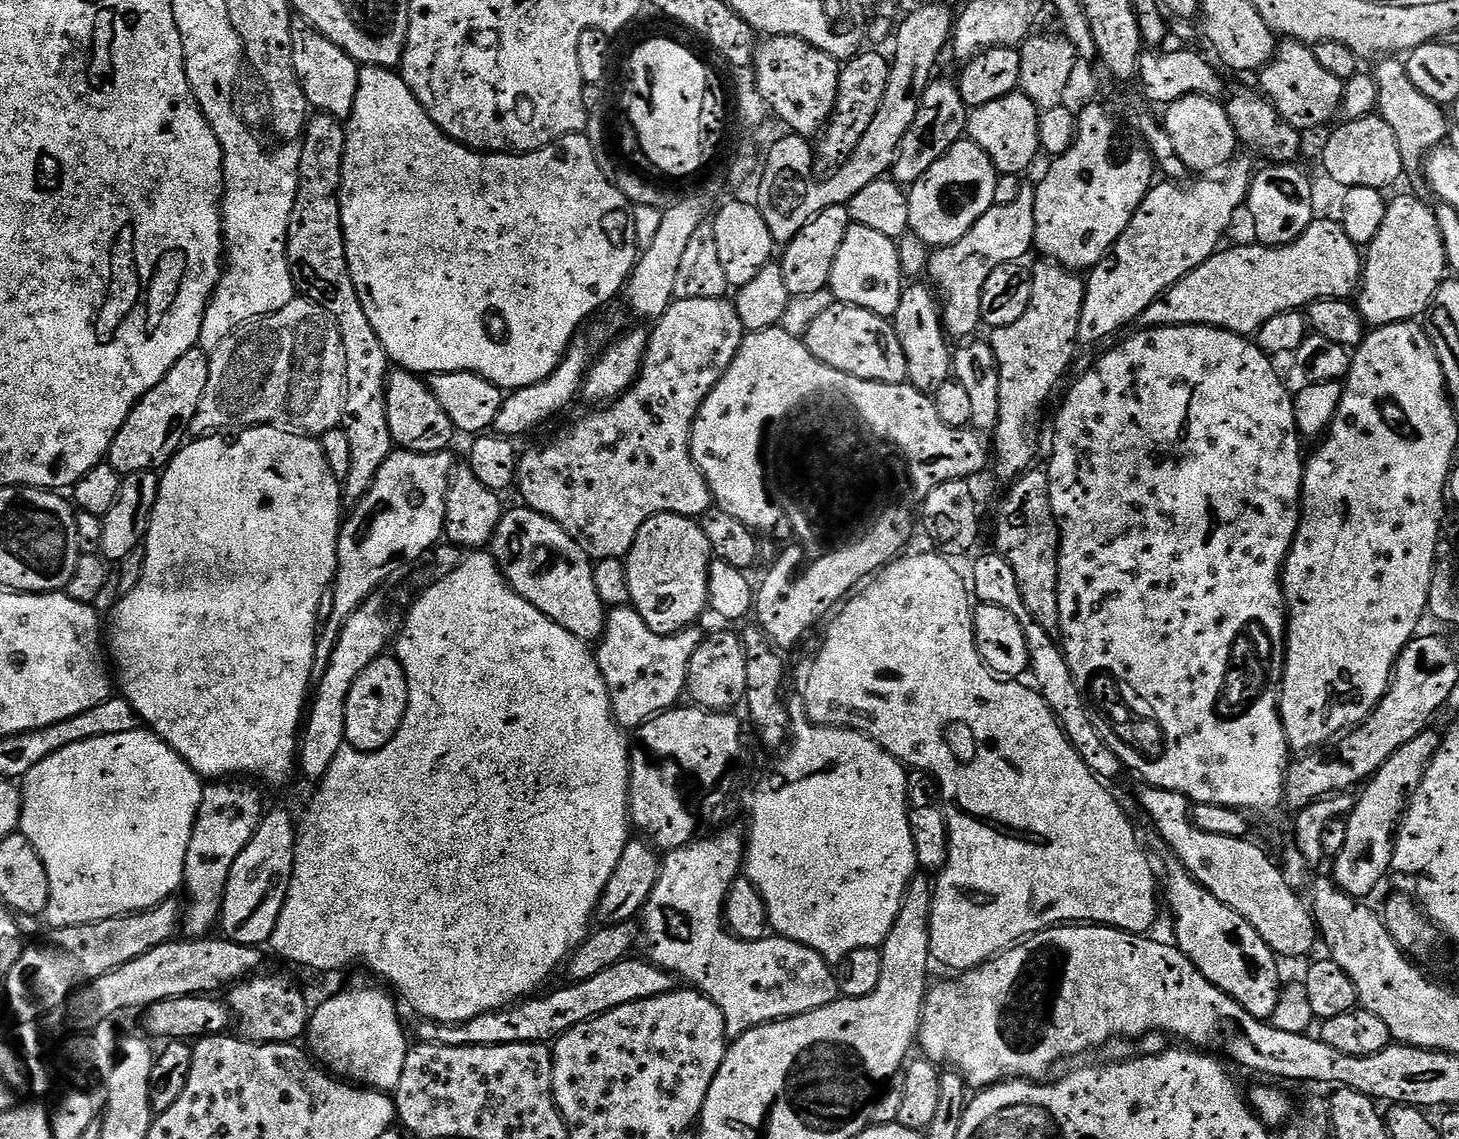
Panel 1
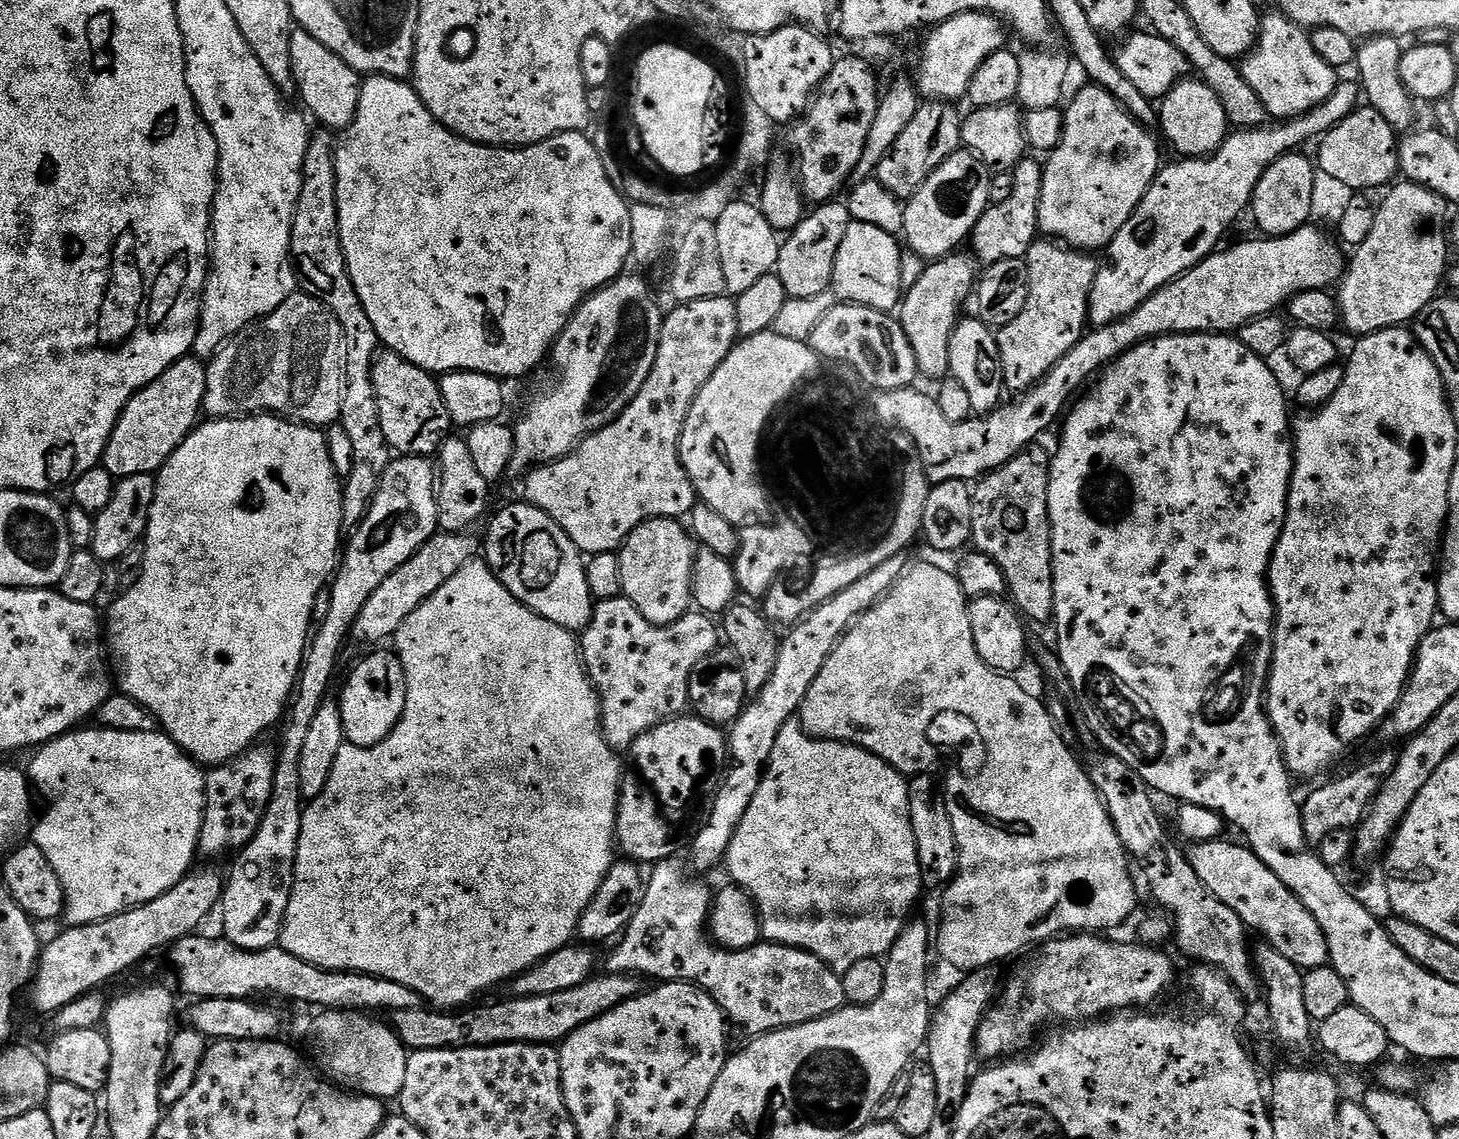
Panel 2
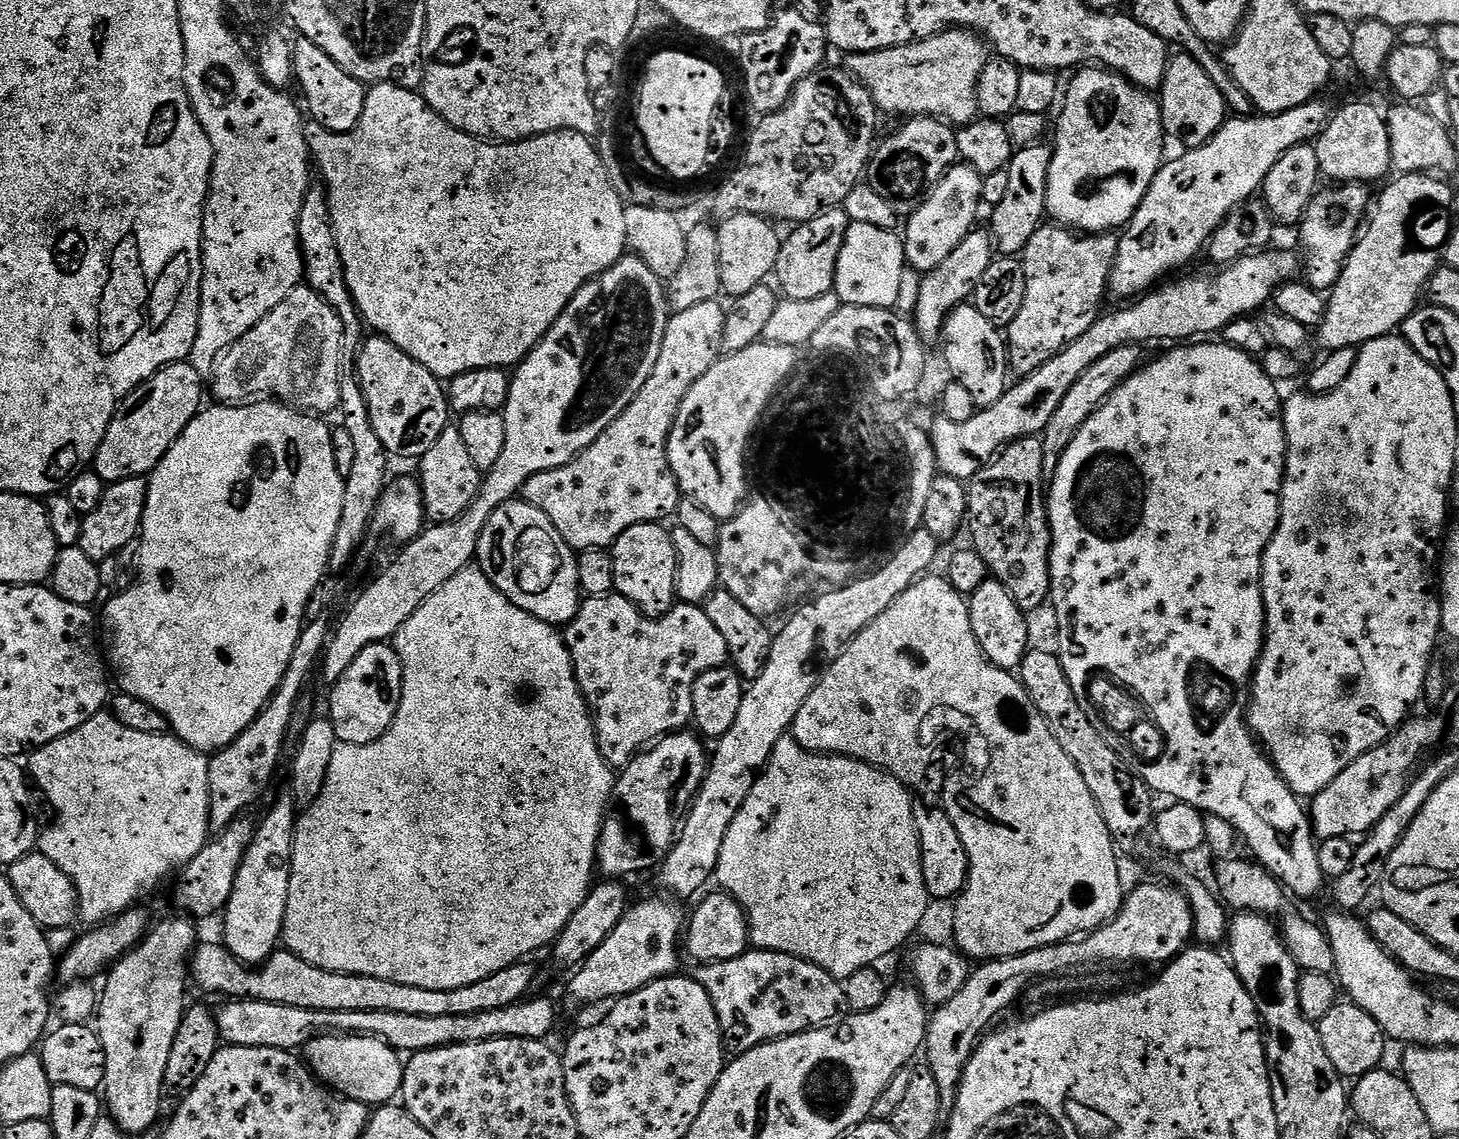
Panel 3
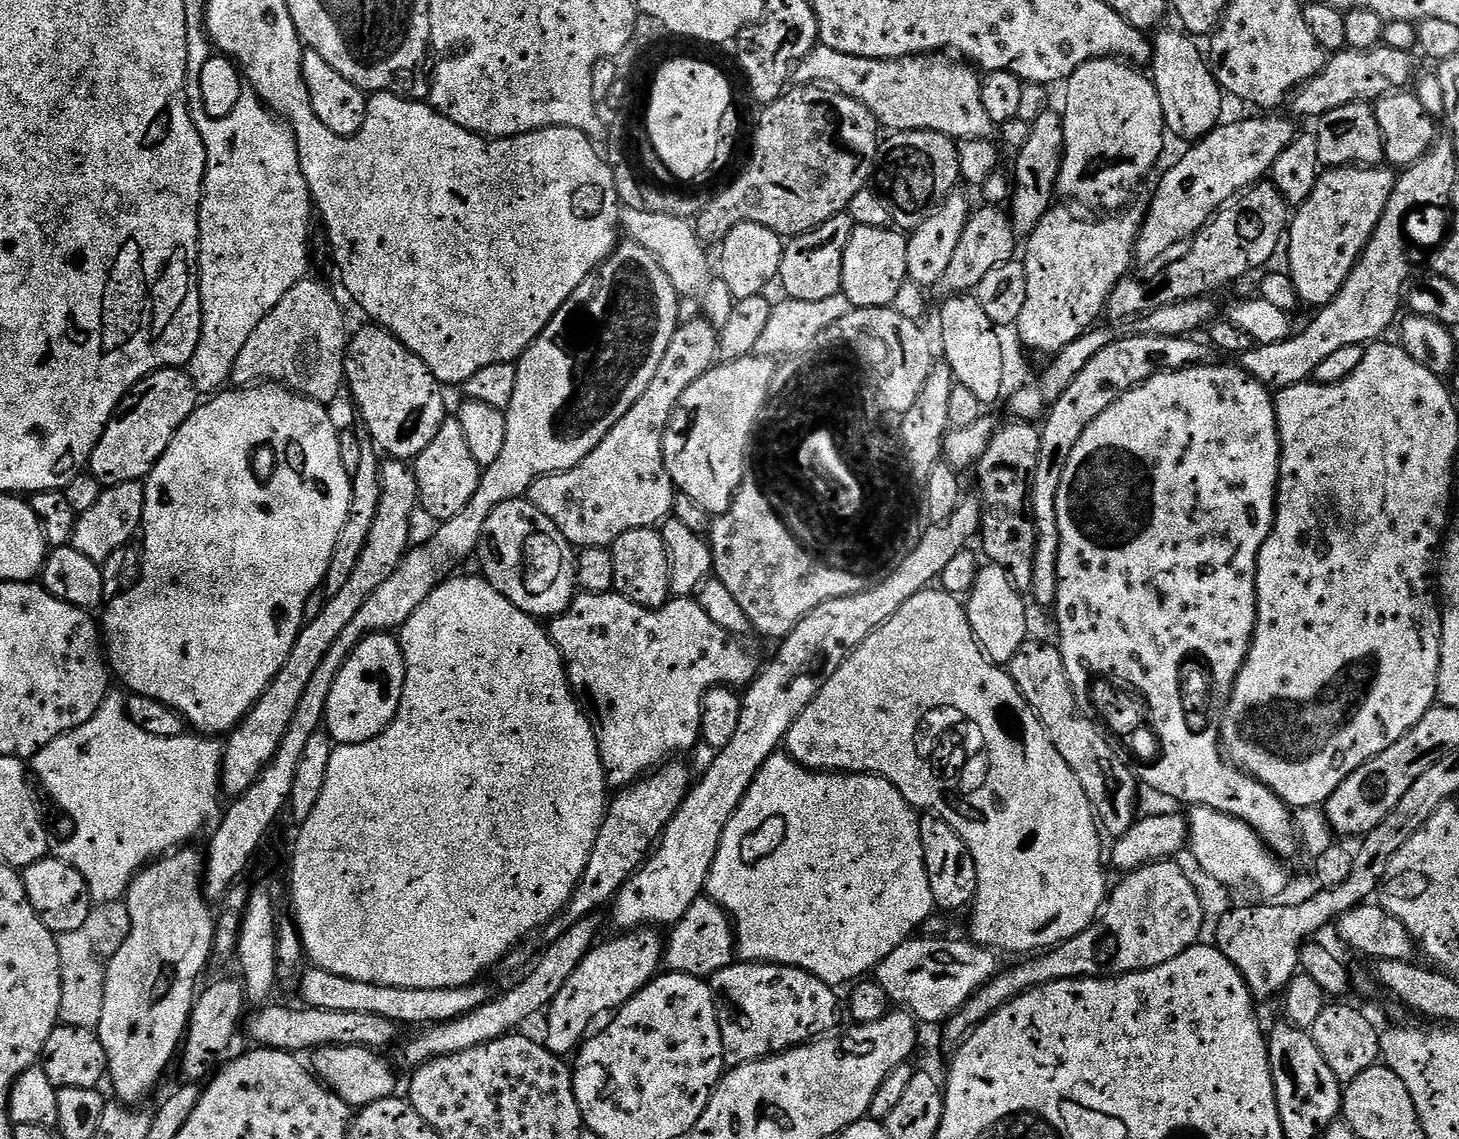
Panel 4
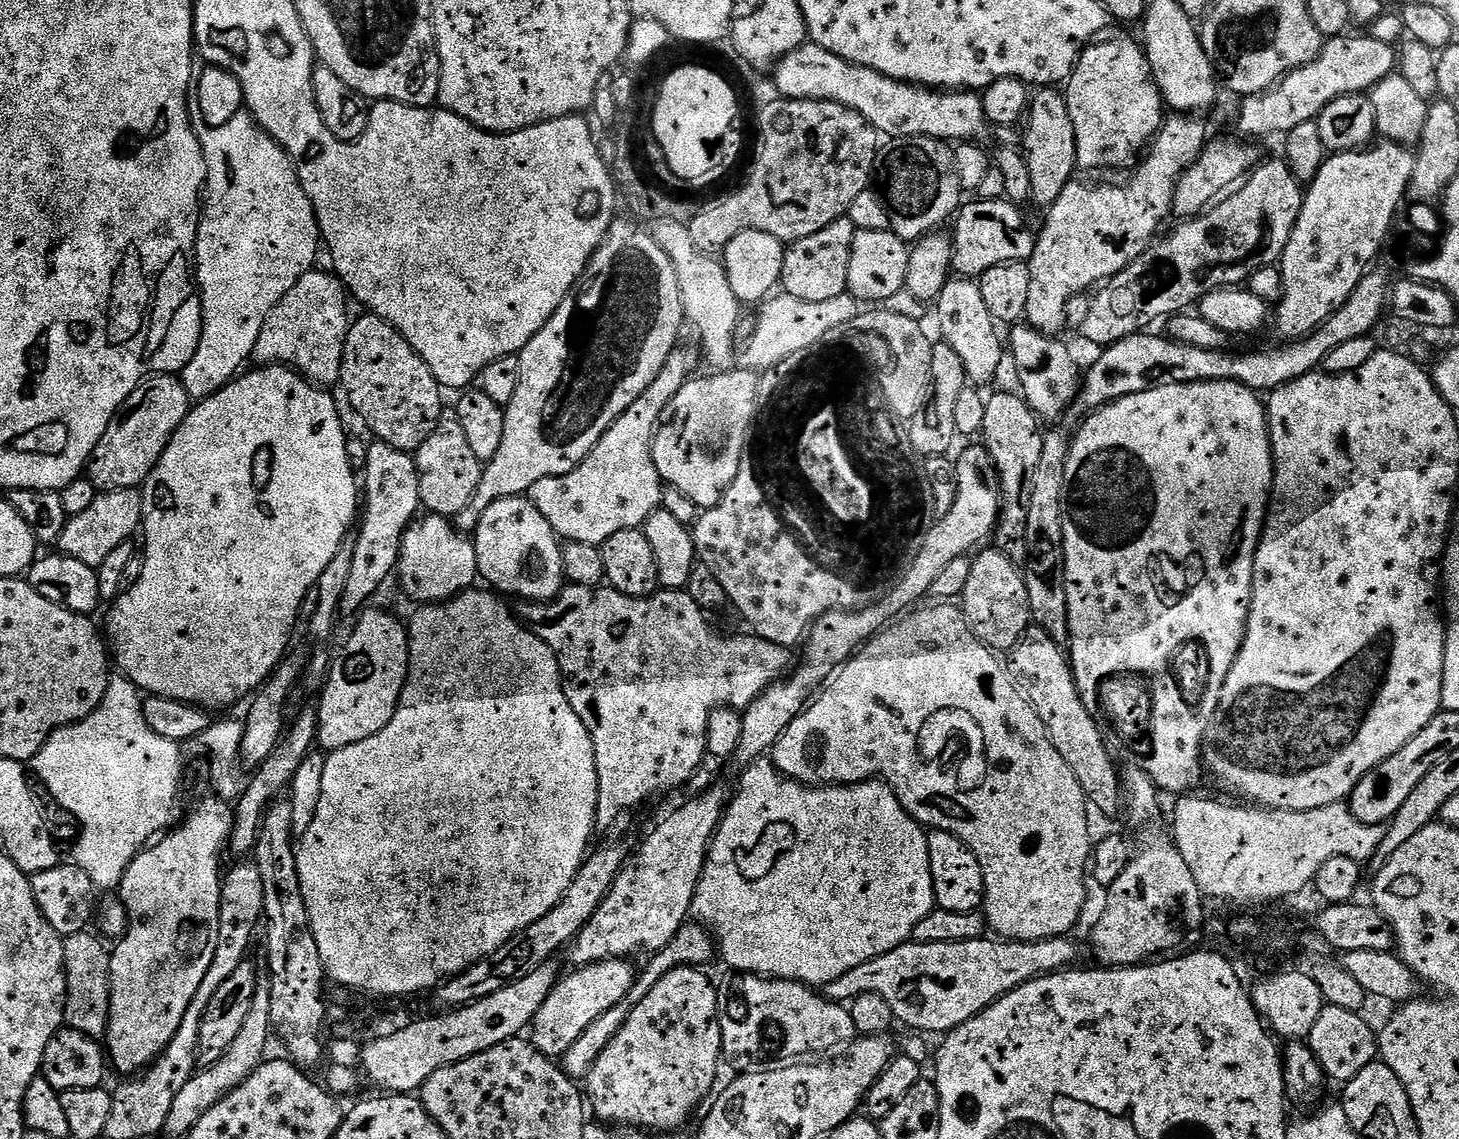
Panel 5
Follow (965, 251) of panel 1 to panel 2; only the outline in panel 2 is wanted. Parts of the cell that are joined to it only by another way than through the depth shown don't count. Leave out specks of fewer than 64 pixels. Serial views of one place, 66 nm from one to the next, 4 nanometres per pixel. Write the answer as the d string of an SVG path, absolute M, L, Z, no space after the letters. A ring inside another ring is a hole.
M1025 158L1016 165L1011 176L1012 196L1006 197L1001 204L993 203L984 213L984 219L976 223L976 229L971 234L971 244L973 243L971 251L978 257L979 263L984 266L1001 259L1002 254L1011 253L1016 258L1027 257L1030 246L1038 238L1038 206L1044 177L1041 161ZM996 224L1004 225L996 228ZM1011 248L1012 252L1008 252Z

